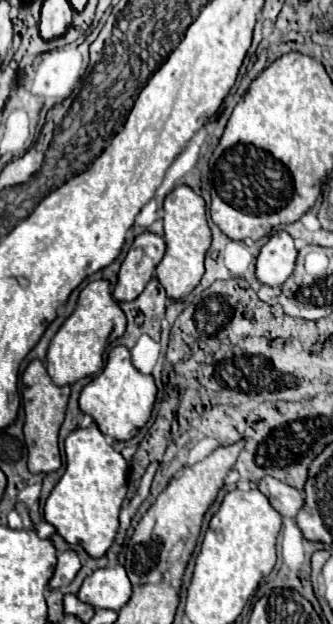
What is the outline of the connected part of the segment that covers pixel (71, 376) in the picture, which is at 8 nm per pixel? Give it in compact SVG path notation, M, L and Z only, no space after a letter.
M108 280L90 282L80 294L76 310L62 324L62 328L56 332L56 336L50 342L46 368L50 368L52 382L56 386L66 386L102 370L106 346L125 333L126 325L126 316L110 292L110 282Z

